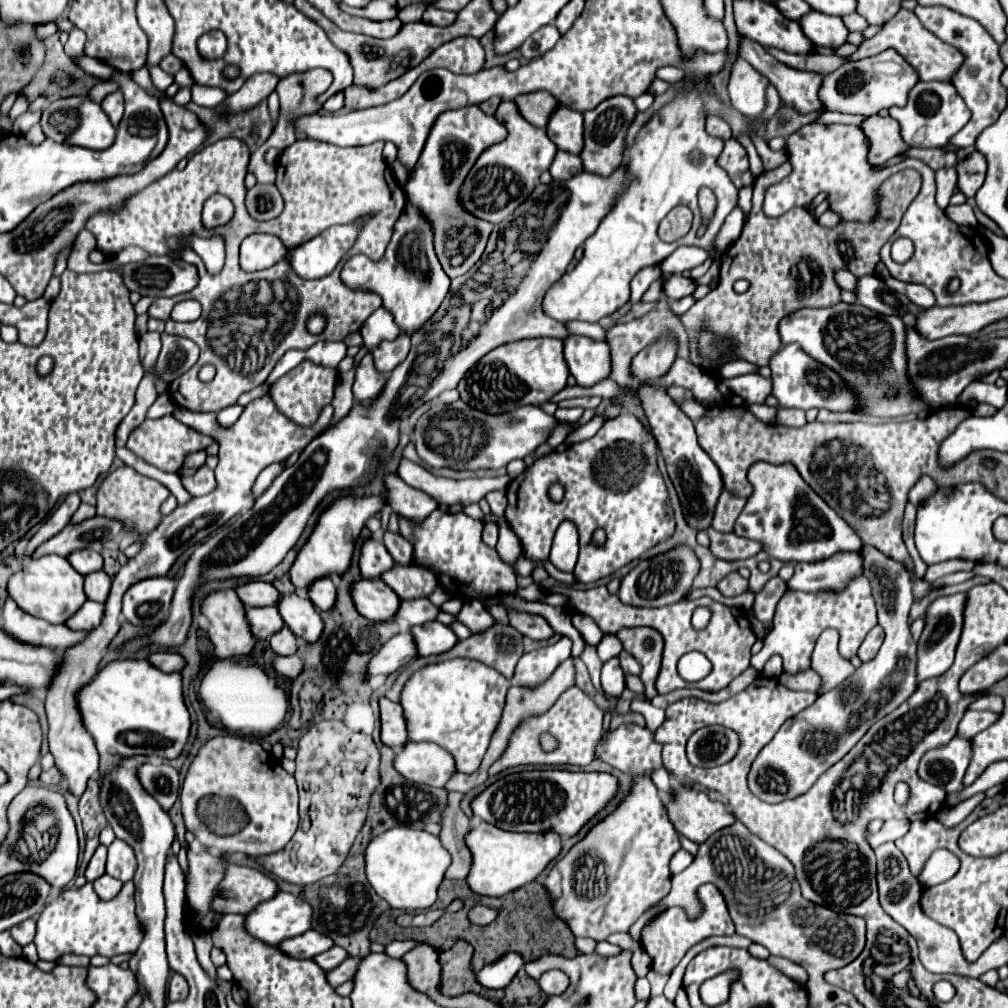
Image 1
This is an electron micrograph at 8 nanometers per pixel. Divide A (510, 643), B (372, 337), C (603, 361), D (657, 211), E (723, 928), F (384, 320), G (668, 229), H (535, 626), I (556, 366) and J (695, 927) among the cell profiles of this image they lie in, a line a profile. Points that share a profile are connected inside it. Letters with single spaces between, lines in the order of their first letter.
A
B F
C
D
E J
G
H
I

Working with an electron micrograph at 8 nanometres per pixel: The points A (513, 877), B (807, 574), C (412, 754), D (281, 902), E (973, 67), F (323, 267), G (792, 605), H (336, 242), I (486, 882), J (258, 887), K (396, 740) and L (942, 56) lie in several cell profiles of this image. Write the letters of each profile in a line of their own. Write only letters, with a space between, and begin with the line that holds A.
A I
B
C
D
E
F H
G
J
K
L

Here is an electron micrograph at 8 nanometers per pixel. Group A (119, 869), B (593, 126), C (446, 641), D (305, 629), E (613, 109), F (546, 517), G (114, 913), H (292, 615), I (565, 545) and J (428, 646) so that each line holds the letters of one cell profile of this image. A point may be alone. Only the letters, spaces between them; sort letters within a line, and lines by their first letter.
A
B E
C J
D H
F
G
I

